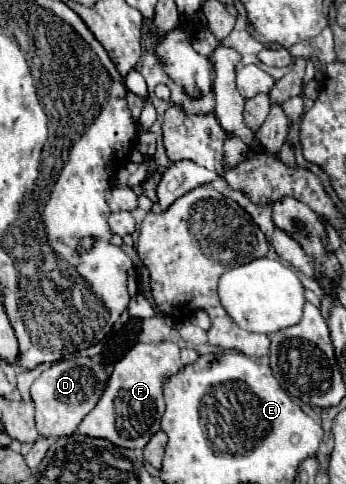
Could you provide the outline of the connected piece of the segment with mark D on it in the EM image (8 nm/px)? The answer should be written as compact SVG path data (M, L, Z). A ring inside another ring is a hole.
M76 357L70 361L56 361L32 385L32 401L36 407L36 429L44 437L68 437L80 421L98 403L110 371L94 357Z

